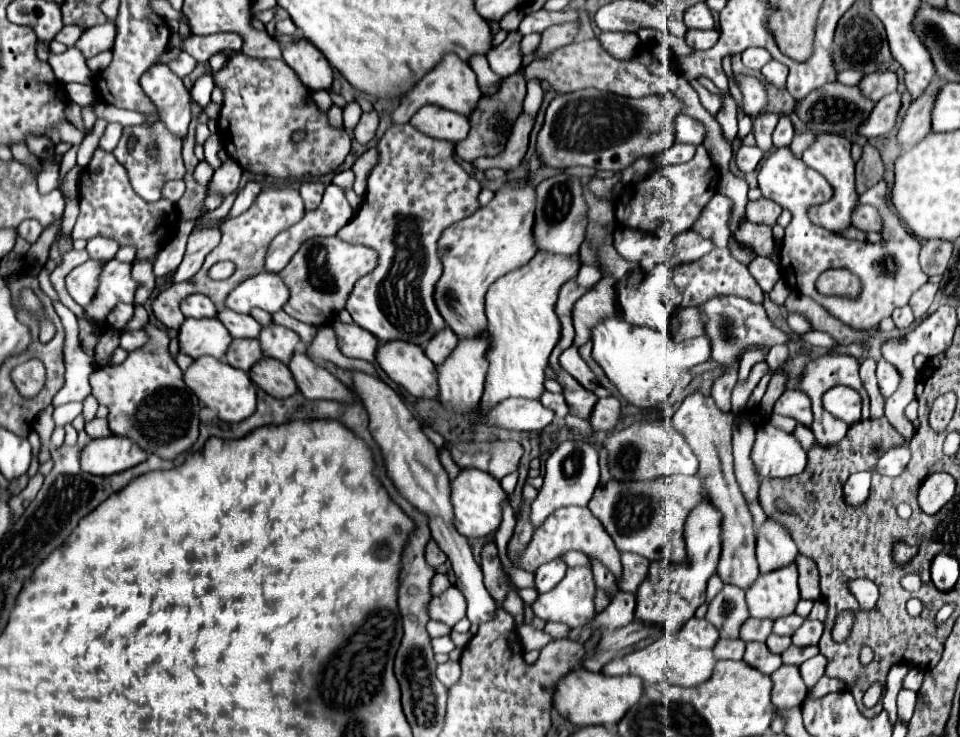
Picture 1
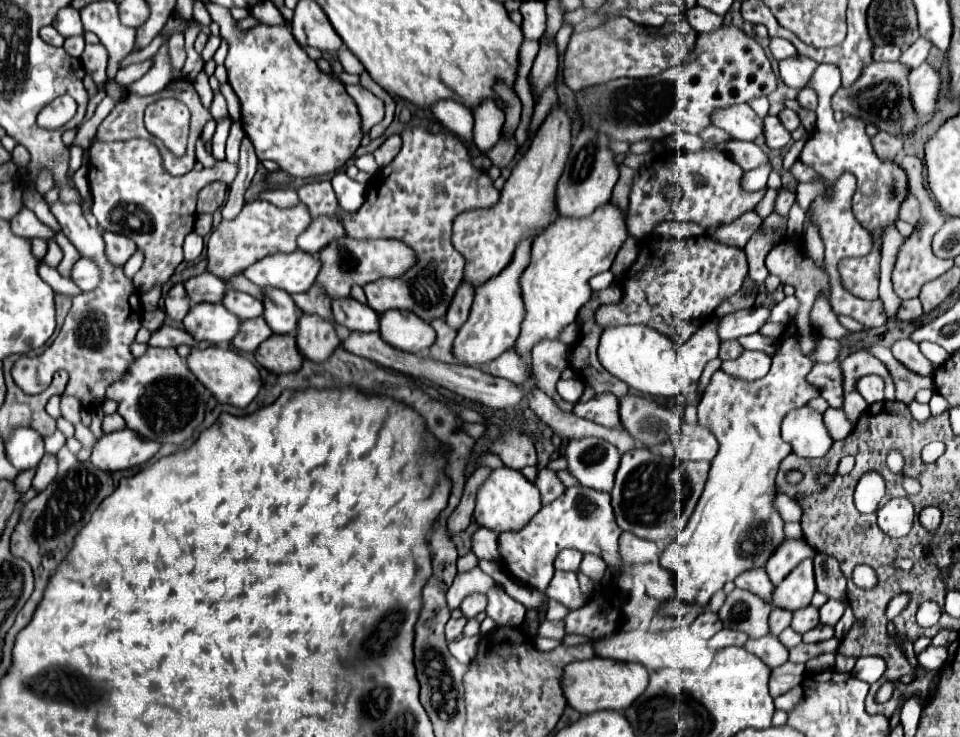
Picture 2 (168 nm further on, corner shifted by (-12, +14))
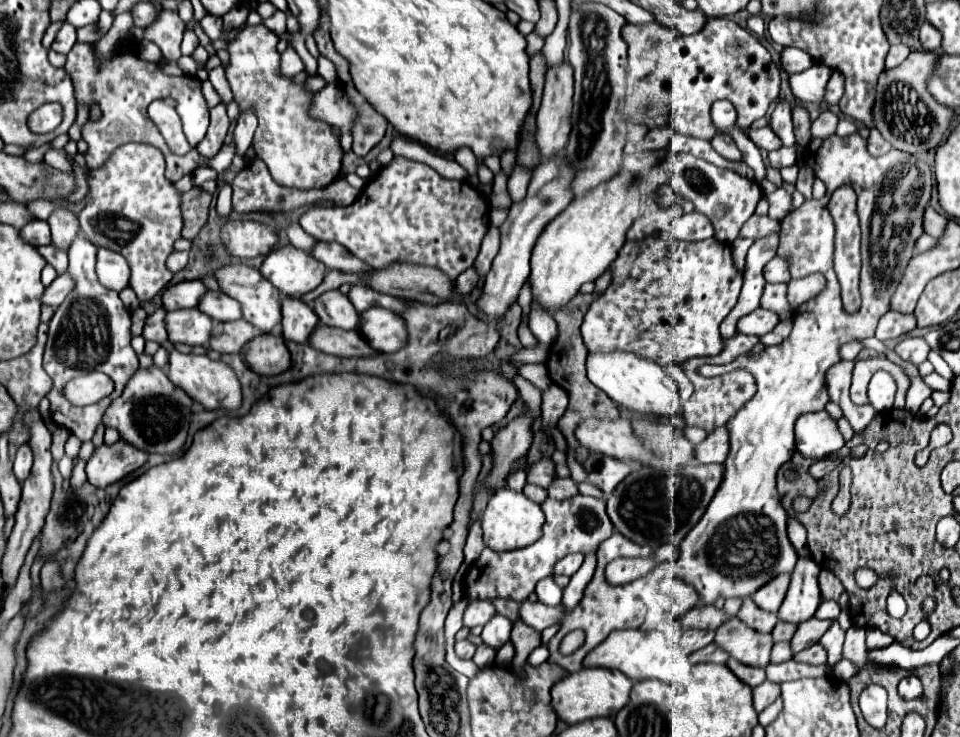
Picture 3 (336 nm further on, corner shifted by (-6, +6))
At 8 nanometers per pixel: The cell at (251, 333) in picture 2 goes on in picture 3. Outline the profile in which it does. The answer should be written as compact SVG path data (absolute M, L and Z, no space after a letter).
M246 320L216 322L210 336L210 348L220 354L236 354L254 336L256 328Z

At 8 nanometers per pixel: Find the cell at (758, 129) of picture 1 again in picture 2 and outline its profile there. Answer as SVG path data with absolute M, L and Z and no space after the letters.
M784 108L780 114L778 114L778 118L780 118L780 122L784 124L784 128L786 130L796 130L798 128L798 124L800 124L800 120L798 120L798 114L794 112L794 110L788 110L788 108Z

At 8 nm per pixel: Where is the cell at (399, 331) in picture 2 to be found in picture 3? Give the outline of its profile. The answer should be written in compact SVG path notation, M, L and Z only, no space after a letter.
M370 308L362 312L358 330L376 352L396 352L408 342L404 320L386 308Z

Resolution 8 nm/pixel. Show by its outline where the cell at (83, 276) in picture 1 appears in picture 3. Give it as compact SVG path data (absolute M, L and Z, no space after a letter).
M68 274L58 276L58 278L44 290L44 294L42 294L42 304L56 308L56 306L68 296L68 292L72 290L72 286L74 286L74 282L72 282L72 278L70 278Z

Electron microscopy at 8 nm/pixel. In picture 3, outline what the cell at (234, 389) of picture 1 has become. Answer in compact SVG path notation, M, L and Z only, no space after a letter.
M176 348L170 350L170 362L168 362L168 378L182 388L186 394L190 394L192 400L200 402L206 410L226 408L234 410L242 402L242 390L240 382L234 374L234 370L224 364L222 360L210 360L208 356L194 356L194 354L180 354Z

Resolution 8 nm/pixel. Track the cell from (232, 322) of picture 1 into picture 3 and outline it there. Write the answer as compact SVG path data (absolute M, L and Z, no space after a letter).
M206 292L198 306L198 310L202 310L204 314L208 314L212 320L216 322L230 322L230 320L240 320L242 312L240 312L240 304L236 300L232 300L230 296L222 294L222 292Z

